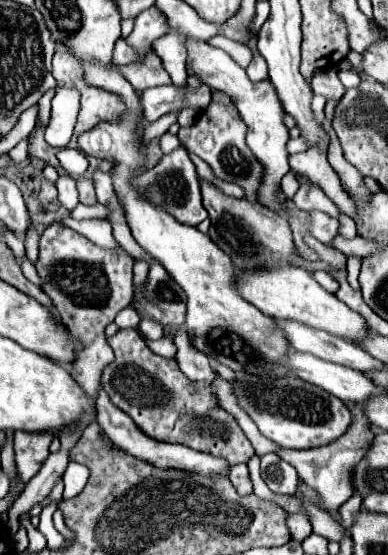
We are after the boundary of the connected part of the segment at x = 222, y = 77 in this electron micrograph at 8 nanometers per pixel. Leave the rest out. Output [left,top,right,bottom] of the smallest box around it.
[184,41,290,209]

